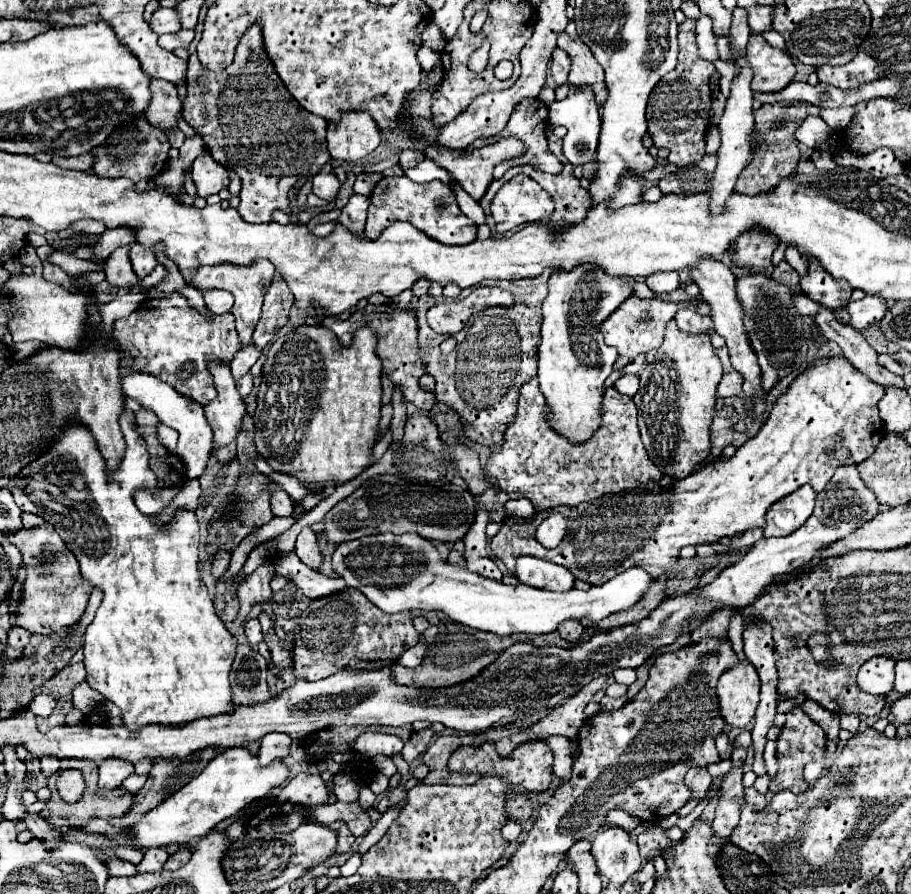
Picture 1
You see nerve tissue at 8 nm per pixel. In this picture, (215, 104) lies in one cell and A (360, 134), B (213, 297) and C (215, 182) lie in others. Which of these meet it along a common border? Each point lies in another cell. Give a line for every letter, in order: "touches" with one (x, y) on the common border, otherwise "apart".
A: touches (326, 142)
B: apart
C: touches (215, 160)

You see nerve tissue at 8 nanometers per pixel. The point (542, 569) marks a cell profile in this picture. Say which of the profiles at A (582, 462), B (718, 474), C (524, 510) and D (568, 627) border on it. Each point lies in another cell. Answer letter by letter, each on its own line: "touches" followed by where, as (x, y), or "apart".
A: apart
B: touches (549, 561)
C: apart
D: apart

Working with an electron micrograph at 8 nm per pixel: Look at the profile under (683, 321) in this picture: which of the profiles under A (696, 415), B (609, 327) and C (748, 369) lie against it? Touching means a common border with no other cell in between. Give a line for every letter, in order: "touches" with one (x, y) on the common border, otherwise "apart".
A: touches (687, 332)
B: touches (681, 308)
C: touches (712, 322)

